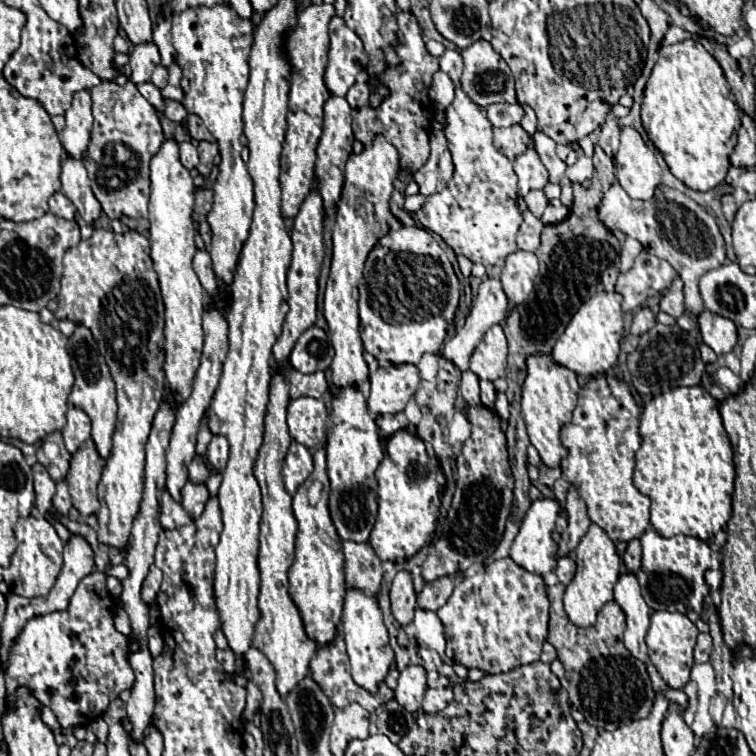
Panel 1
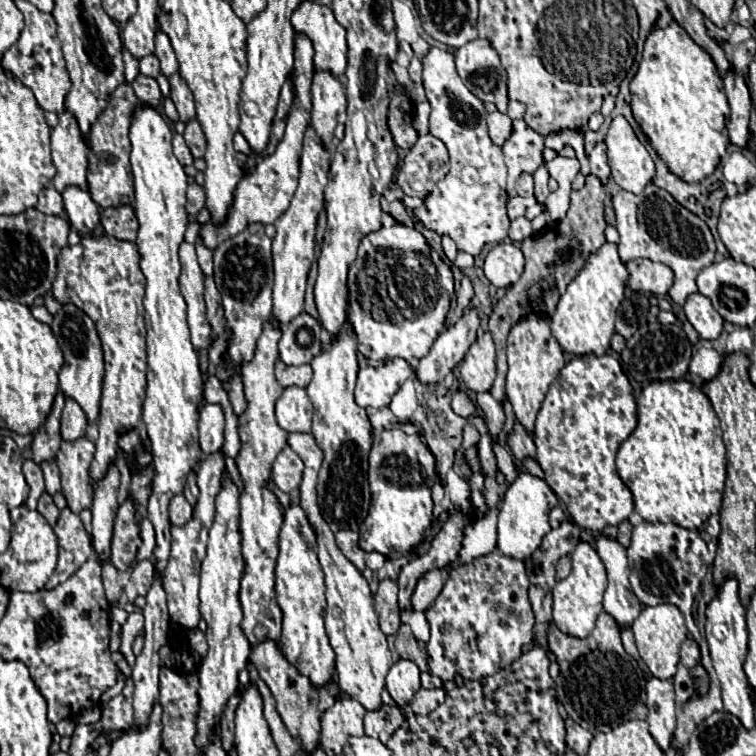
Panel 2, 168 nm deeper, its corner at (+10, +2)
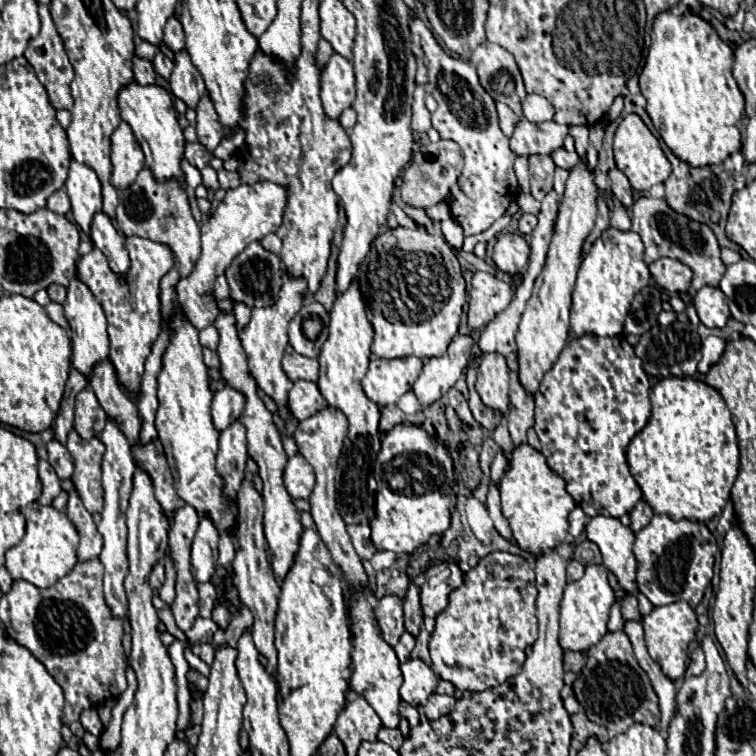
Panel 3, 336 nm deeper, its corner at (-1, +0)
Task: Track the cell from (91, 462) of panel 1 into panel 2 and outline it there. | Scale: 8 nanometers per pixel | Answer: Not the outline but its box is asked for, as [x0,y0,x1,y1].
[55,438,95,514]

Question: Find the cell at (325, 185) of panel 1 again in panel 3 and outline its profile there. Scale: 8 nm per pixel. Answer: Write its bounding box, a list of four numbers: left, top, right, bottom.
[320,54,356,118]

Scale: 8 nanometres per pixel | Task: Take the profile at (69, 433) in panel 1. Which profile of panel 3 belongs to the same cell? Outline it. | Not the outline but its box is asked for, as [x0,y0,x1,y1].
[74,390,106,438]

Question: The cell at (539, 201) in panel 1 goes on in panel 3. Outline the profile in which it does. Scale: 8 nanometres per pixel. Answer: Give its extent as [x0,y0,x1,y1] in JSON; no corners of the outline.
[528,154,554,200]

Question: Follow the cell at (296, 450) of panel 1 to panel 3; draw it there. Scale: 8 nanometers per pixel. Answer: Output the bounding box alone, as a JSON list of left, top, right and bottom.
[284,454,314,500]

